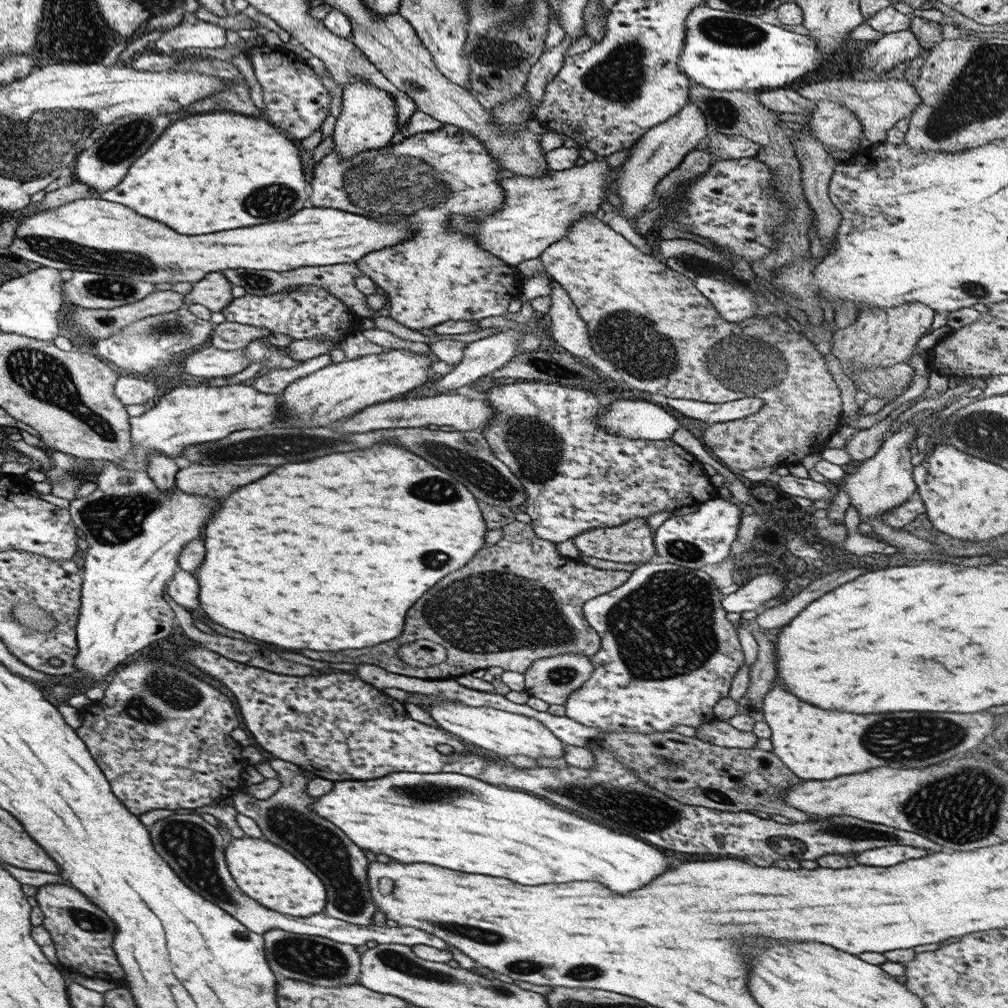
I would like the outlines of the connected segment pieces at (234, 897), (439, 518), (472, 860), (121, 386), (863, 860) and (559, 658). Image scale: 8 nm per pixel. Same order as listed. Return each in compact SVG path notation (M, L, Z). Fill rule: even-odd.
M172 813L163 819L155 821L148 828L148 834L153 844L153 850L163 858L166 866L189 888L193 890L201 899L207 900L215 906L221 908L238 920L238 922L254 934L261 936L265 932L278 929L292 934L317 936L341 944L351 944L351 946L361 946L367 941L377 944L401 944L403 946L415 946L424 944L433 948L445 950L447 943L441 938L428 934L423 930L416 930L411 926L372 926L350 924L344 920L337 920L326 914L317 913L307 917L293 917L288 914L281 914L274 910L269 910L259 905L255 900L248 898L235 885L232 877L227 871L224 859L224 848L228 840L217 828L201 819L198 813L176 814Z
M381 443L353 450L353 452L335 452L327 456L319 456L317 460L307 462L293 462L283 464L269 472L269 476L263 476L251 484L241 486L231 496L221 500L219 508L213 516L207 518L205 530L203 530L203 542L205 542L205 556L195 570L197 584L199 584L199 596L197 602L199 608L207 618L211 618L215 624L239 632L243 636L249 636L253 640L261 640L273 646L279 646L283 650L315 650L315 652L329 652L329 650L347 650L347 648L367 648L375 646L383 640L395 638L401 634L405 612L409 606L425 594L427 588L437 584L443 576L465 565L473 554L485 546L485 526L481 512L477 507L475 497L457 482L453 476L435 468L408 452L397 443ZM437 554L445 554L443 560L437 560Z
M393 771L375 780L335 782L333 788L319 796L309 808L345 832L355 846L373 854L389 856L401 864L425 862L467 874L501 876L527 886L595 878L595 882L609 886L613 892L629 892L645 886L645 882L669 866L665 856L645 841L611 832L523 792L495 788L477 778L449 771L435 774Z
M123 374L115 382L114 394L125 407L129 405L142 405L149 398L161 394L156 386L157 382L145 382L145 380L139 380L128 374Z
M883 846L877 850L867 850L861 852L857 856L857 864L863 866L895 866L903 860L911 860L911 858L921 858L923 854L927 854L926 850L921 848L913 848L913 846Z
M557 654L534 661L523 672L523 691L548 705L564 705L566 698L577 690L591 673L587 656Z

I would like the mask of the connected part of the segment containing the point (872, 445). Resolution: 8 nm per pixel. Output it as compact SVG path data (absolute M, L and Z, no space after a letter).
M887 416L869 429L854 433L845 442L843 450L852 461L863 462L872 458L881 447L883 440L887 438L885 434L887 434L891 422L891 418Z

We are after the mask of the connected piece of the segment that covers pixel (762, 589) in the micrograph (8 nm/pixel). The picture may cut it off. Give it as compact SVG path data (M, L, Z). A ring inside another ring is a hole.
M767 573L751 578L733 593L727 594L721 599L721 606L725 612L745 612L755 610L767 599L781 593L787 580L775 573Z

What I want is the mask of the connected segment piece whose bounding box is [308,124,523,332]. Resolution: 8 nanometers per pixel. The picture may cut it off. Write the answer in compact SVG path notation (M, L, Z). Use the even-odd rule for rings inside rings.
M443 124L442 127L434 131L411 134L403 138L401 142L387 144L387 146L383 146L383 148L379 148L379 150L365 150L365 152L359 152L359 154L355 154L353 158L347 158L347 160L339 160L335 148L332 148L328 154L313 166L313 179L309 182L308 198L313 207L343 210L357 215L365 215L365 217L379 218L381 222L403 223L403 221L405 221L411 229L415 229L415 236L411 236L409 240L405 240L405 242L401 242L401 244L395 244L395 246L389 246L389 248L381 248L381 250L369 252L369 254L365 254L363 258L359 258L359 260L355 260L353 263L359 267L361 274L369 277L369 279L377 285L379 292L385 294L385 297L387 297L385 306L389 309L389 317L405 326L405 328L422 332L424 329L429 329L431 326L437 326L440 322L449 320L478 321L481 320L481 318L487 318L487 316L505 315L507 313L509 300L520 294L523 277L515 267L503 264L497 256L493 256L493 254L481 250L481 248L475 244L473 238L469 238L469 236L465 236L465 234L461 234L461 232L457 232L457 230L451 230L451 228L447 226L447 223L449 223L449 215L457 213L459 215L469 215L469 217L481 219L481 217L485 217L487 213L493 213L493 211L497 211L497 209L501 207L501 203L503 203L503 190L497 185L495 179L496 173L499 170L503 170L503 168L497 164L497 160L485 150L485 146L483 146L477 138L473 138L469 132L465 132L465 130L457 128L457 126Z

